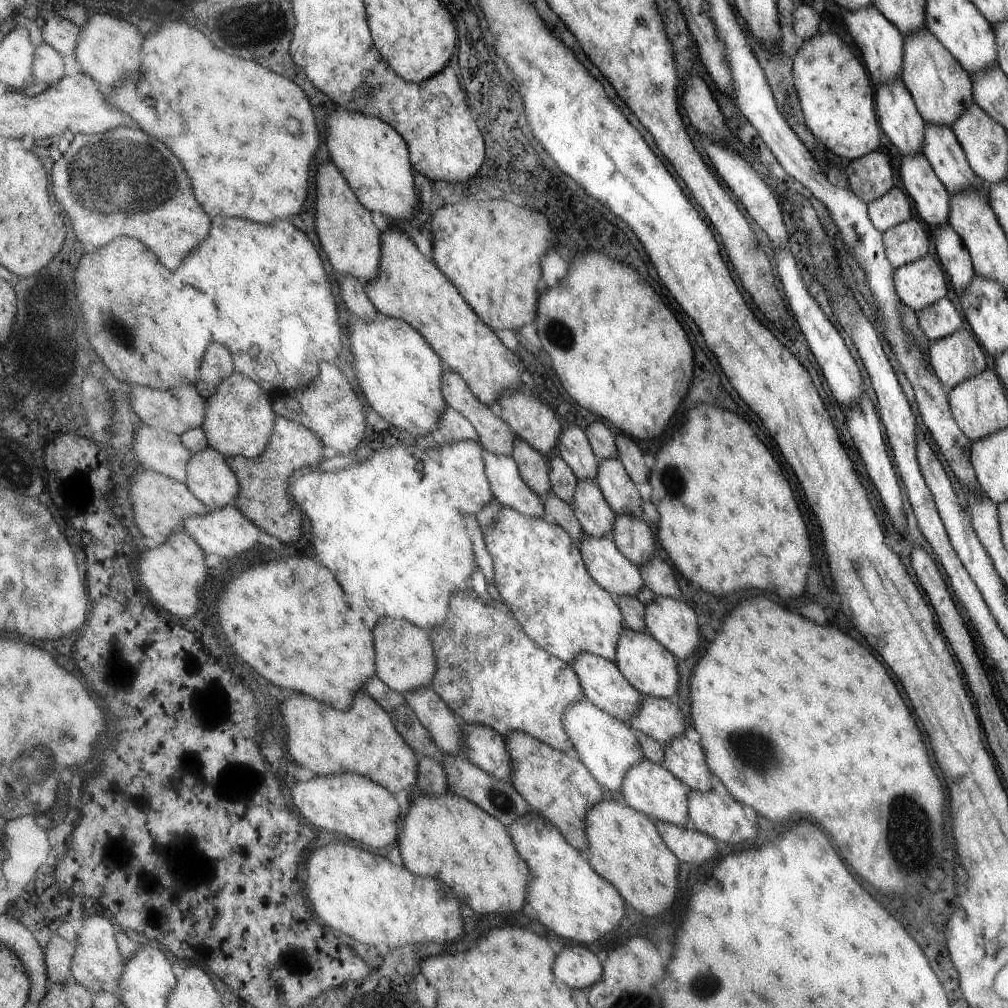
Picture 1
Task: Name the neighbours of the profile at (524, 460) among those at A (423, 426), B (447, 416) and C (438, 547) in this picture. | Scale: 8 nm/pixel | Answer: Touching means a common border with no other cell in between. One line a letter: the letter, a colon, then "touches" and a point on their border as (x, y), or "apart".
A: apart
B: apart
C: apart

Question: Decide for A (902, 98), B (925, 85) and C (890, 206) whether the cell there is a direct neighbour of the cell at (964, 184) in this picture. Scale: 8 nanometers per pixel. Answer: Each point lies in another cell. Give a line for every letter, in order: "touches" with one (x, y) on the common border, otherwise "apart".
A: touches (923, 137)
B: touches (937, 124)
C: apart

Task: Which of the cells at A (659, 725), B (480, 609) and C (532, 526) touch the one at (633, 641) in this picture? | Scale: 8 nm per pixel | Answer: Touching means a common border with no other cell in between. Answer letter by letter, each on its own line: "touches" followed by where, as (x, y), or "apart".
A: touches (654, 696)
B: apart
C: touches (616, 645)

